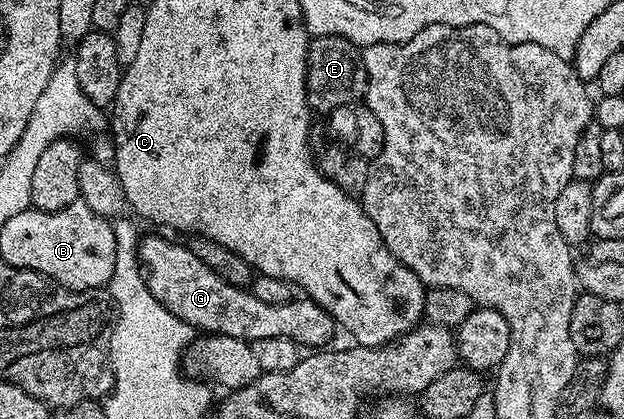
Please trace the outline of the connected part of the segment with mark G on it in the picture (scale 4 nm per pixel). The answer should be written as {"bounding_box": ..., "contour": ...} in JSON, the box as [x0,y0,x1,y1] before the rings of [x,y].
{"bounding_box":[136,236,338,350],"contour":[[[148,236],[139,241],[136,246],[136,257],[140,263],[140,273],[154,298],[174,314],[174,318],[182,318],[200,334],[211,334],[214,336],[225,336],[226,338],[238,338],[239,340],[253,341],[262,338],[290,338],[297,346],[304,350],[320,350],[332,340],[332,335],[338,332],[336,319],[322,306],[318,306],[314,301],[307,298],[294,298],[290,302],[282,302],[278,306],[271,302],[261,302],[254,298],[254,294],[247,288],[230,286],[206,262],[201,262],[192,253],[187,243],[175,244],[172,240],[167,240],[164,236]]]}

